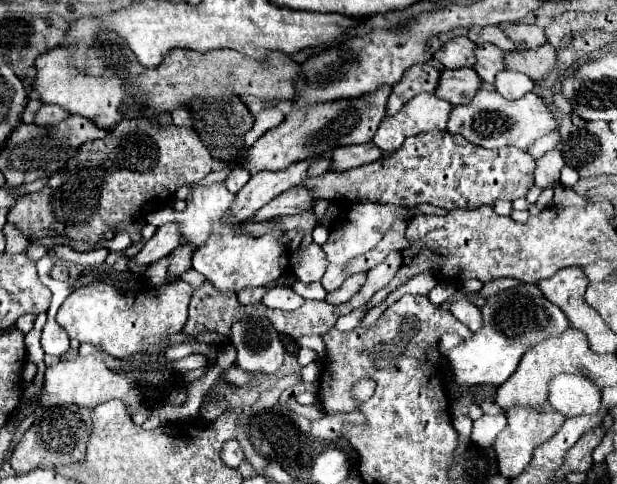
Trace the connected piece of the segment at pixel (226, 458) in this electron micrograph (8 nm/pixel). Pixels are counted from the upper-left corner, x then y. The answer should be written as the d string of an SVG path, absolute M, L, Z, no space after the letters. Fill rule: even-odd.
M228 440L222 448L222 454L220 454L222 462L228 464L228 468L238 468L238 464L244 460L244 454L240 450L240 444L236 440Z

